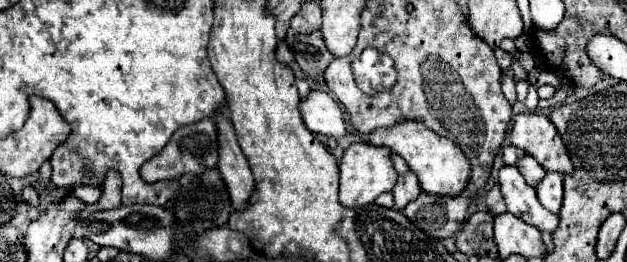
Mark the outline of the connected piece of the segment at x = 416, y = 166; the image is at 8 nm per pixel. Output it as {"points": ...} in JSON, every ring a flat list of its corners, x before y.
{"points":[[403,119,395,125,391,125,389,129,375,129,369,133,371,143,379,145,379,147,389,147,393,153,401,155,407,165,411,167,411,171,419,177,421,189,425,193,433,193,433,195,457,195,459,191,463,191,463,185,469,179,469,163,467,157,463,155,463,151,447,137,437,135,435,131,427,129,421,121,417,119]]}

